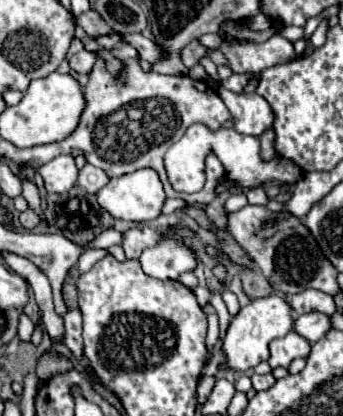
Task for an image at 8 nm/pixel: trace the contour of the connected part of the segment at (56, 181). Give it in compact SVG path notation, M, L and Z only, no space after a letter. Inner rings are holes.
M57 156L51 162L43 164L37 172L43 176L47 192L61 194L71 190L77 182L77 166L73 156Z

